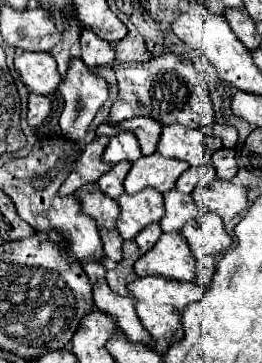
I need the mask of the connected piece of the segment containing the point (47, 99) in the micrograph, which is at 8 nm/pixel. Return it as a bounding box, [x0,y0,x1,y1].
[27,96,51,128]

